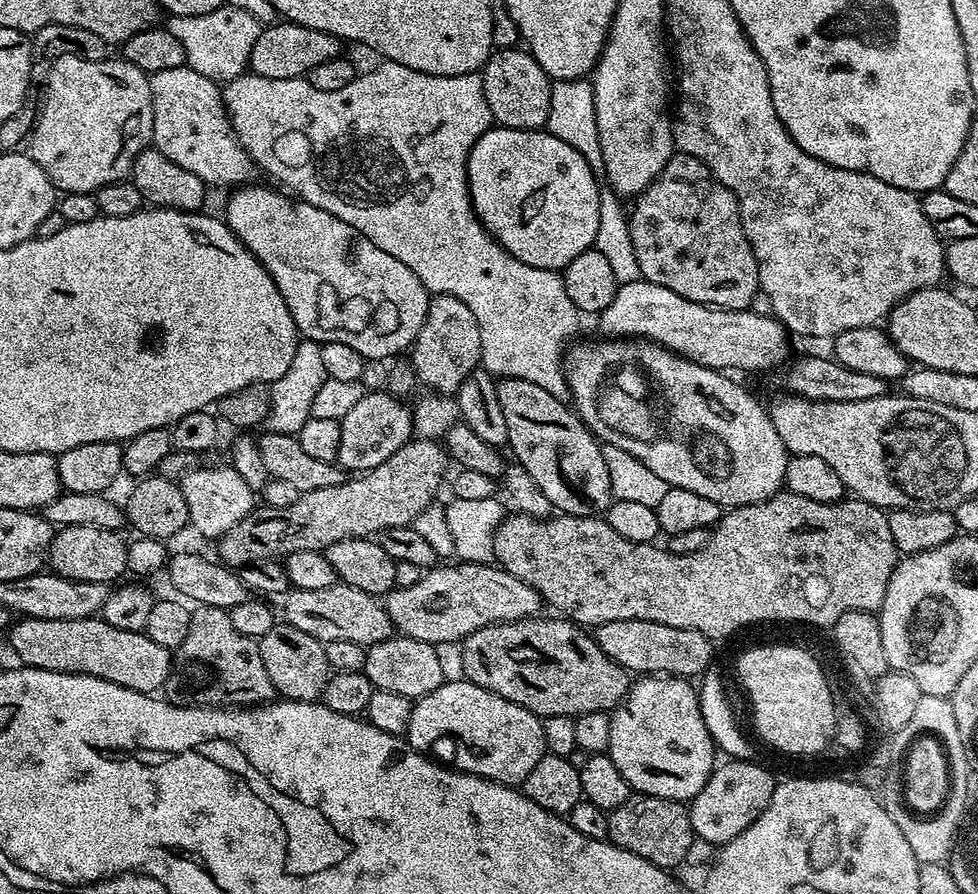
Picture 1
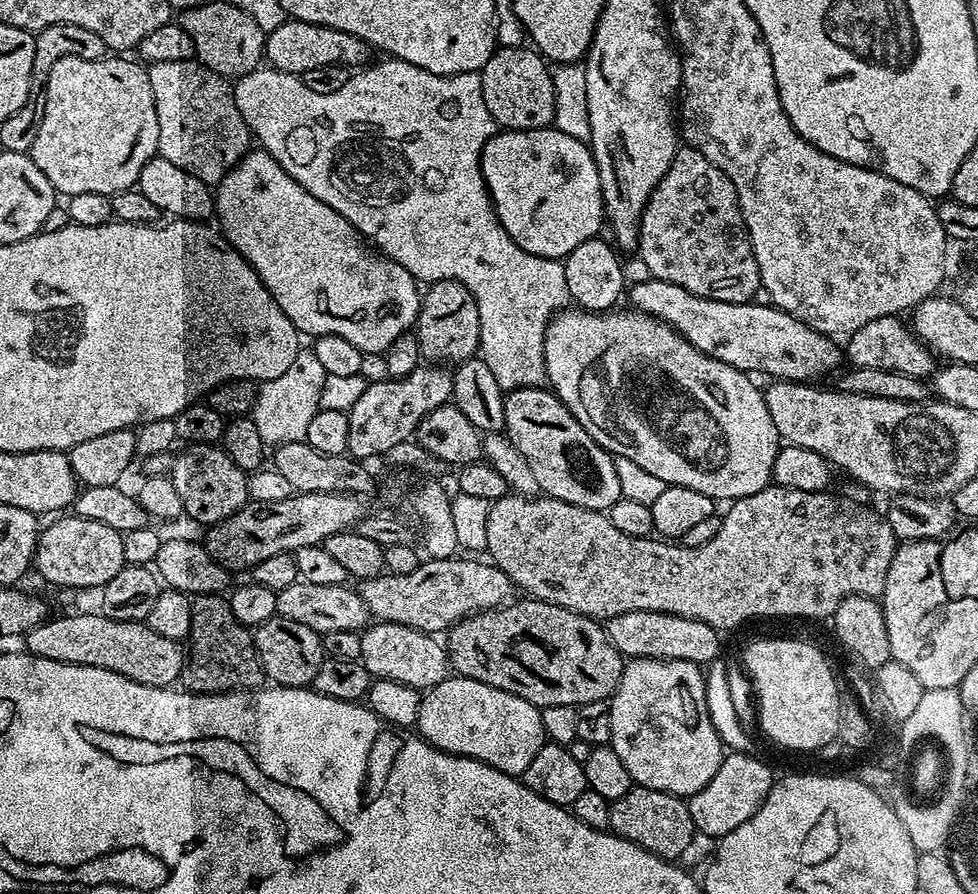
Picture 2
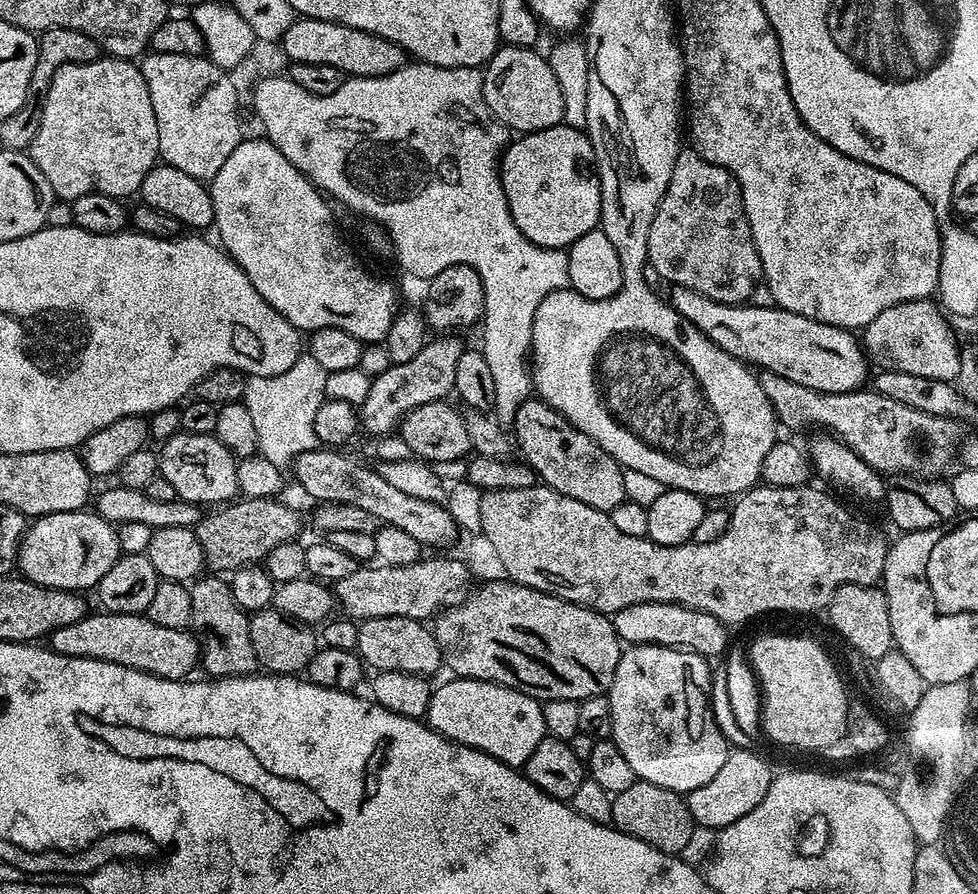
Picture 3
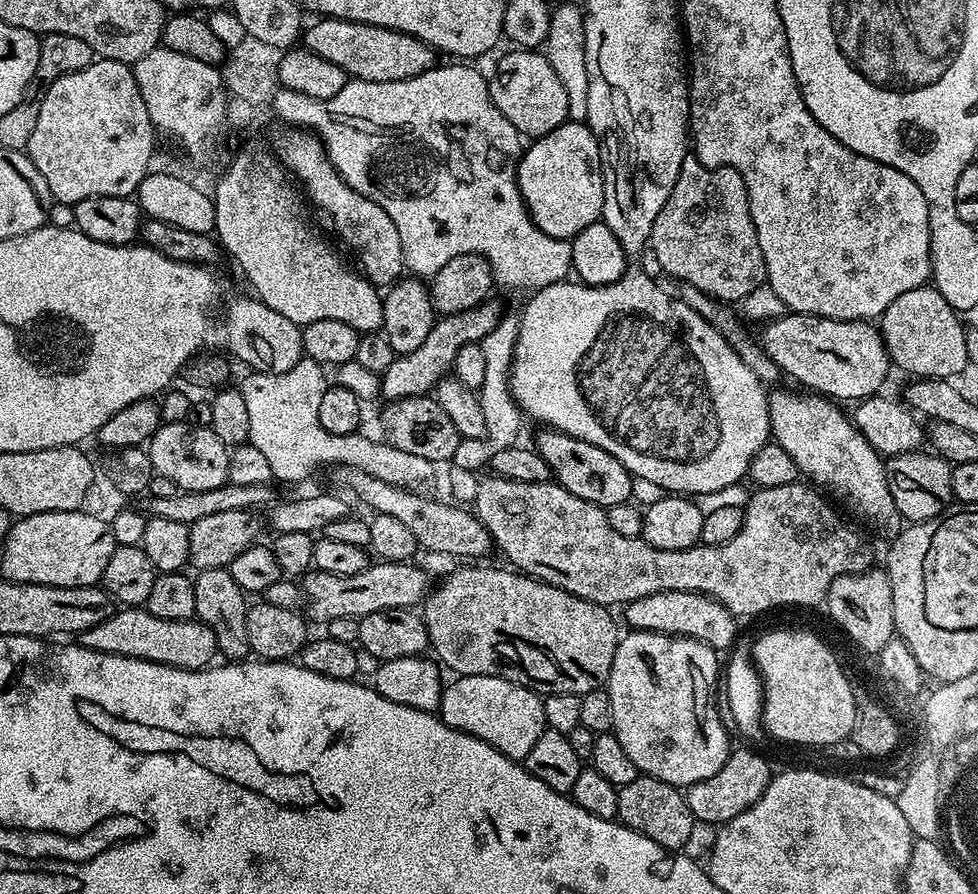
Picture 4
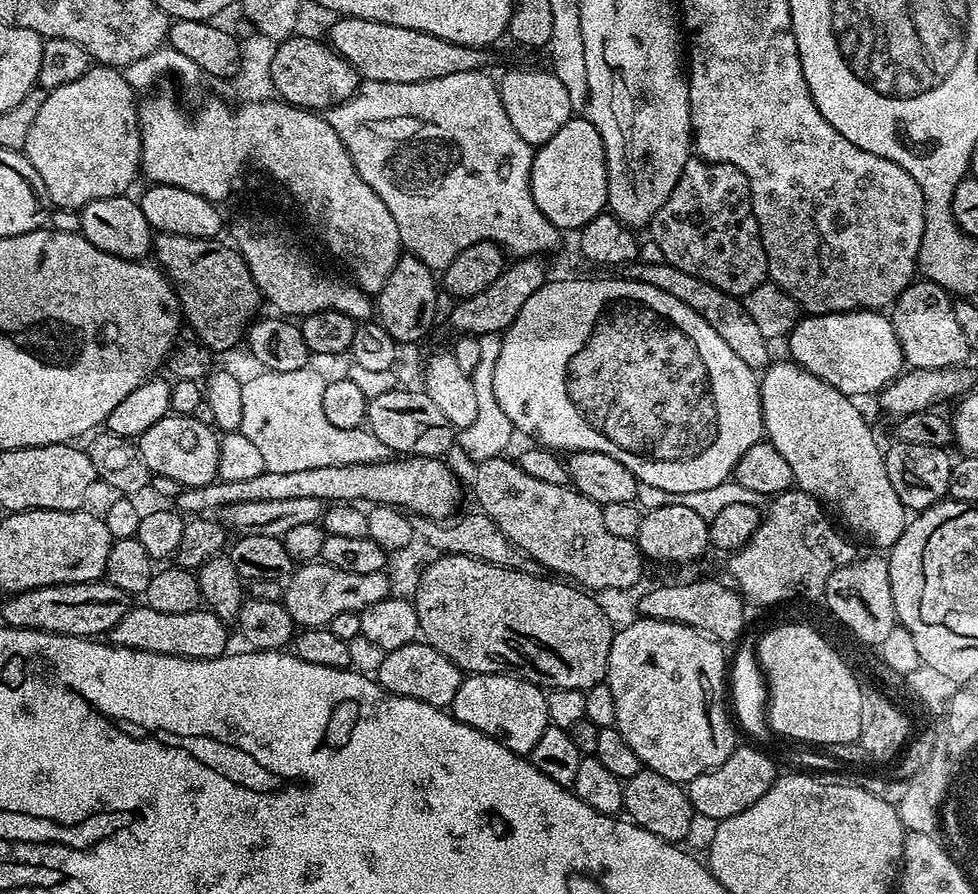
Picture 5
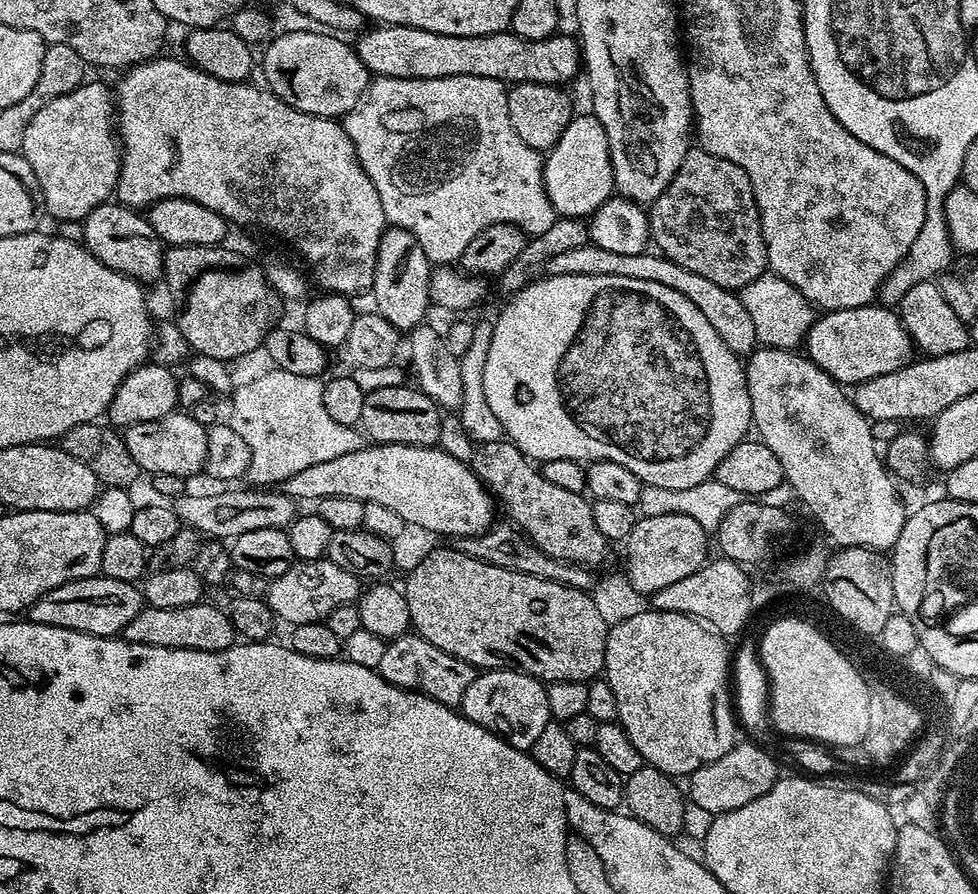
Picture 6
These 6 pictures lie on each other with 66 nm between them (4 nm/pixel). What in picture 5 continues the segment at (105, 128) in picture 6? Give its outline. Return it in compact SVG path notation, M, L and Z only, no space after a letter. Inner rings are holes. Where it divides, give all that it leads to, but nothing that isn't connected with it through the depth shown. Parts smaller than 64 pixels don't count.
M92 66L82 78L51 89L38 106L23 154L38 170L55 207L79 210L98 198L125 195L136 176L138 180L142 145L138 96L123 71Z

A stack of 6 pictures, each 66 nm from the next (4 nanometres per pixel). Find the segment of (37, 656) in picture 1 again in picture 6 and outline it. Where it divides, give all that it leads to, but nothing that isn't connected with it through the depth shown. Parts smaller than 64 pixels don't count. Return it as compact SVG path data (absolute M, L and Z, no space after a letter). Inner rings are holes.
M208 603L178 606L172 610L145 606L124 627L123 639L130 642L142 642L150 646L166 646L167 648L189 648L207 652L226 650L231 644L237 643L236 628L223 607L215 608L214 605Z

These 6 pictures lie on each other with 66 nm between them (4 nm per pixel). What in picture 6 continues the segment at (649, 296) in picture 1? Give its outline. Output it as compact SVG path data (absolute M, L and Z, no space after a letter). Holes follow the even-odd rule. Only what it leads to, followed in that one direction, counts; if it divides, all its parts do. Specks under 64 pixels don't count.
M873 302L817 315L808 331L806 355L822 370L826 370L826 374L830 374L837 384L855 386L912 363L914 345L899 315L891 307Z

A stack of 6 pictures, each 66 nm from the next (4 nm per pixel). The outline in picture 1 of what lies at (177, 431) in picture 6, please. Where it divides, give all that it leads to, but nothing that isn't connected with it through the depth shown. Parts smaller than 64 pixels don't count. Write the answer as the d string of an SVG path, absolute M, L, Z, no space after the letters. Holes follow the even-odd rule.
M231 466L191 468L183 480L179 481L179 486L186 498L189 525L193 529L196 527L212 542L219 541L220 537L226 534L226 530L238 526L238 522L242 522L242 518L246 518L246 514L250 514L258 504L257 493L246 484L242 474L238 474L238 470L234 470Z

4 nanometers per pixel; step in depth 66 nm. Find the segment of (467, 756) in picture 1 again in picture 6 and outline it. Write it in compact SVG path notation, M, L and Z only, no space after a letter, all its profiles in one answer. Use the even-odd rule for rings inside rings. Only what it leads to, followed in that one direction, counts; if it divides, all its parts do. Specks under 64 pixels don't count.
M515 667L481 671L474 682L466 686L466 694L462 694L458 708L467 720L490 730L495 736L501 736L510 746L525 750L534 746L538 734L542 734L552 720L547 687L536 677Z

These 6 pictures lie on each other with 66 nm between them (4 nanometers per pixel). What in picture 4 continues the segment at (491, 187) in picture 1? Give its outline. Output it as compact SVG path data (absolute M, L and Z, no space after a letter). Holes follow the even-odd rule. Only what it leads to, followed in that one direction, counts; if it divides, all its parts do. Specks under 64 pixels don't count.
M565 122L550 134L535 137L523 149L516 166L516 184L528 208L528 215L540 229L559 240L571 241L586 226L597 223L604 210L604 173L600 163L600 141L584 122Z

